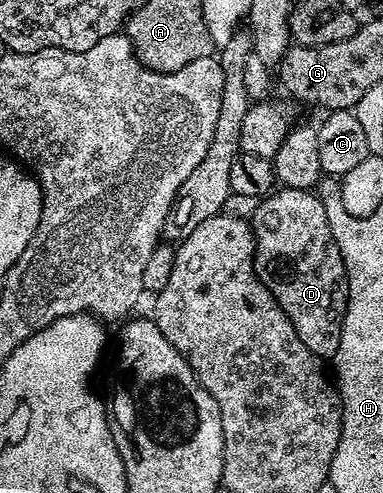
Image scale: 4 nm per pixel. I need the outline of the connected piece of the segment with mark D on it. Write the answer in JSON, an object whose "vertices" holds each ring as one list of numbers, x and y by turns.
{"vertices":[[282,187,280,190,270,192,258,204,261,205,254,210,253,216,251,215,251,227,253,229,253,240,257,244,257,252,253,256,253,269,257,271,259,282,263,282,263,286,267,286,267,290,271,290,271,294,275,298,275,302,279,302,283,314,287,314,287,318,291,318,291,326,295,326,295,334,299,334,299,338,303,338,303,346,307,346,307,350,311,350,311,354,322,358,332,358,339,350,339,334,343,330,343,318,349,301,349,283,345,273,345,263,341,257,339,246,331,234,331,222,327,222,327,210,323,210,320,195,313,190]]}

